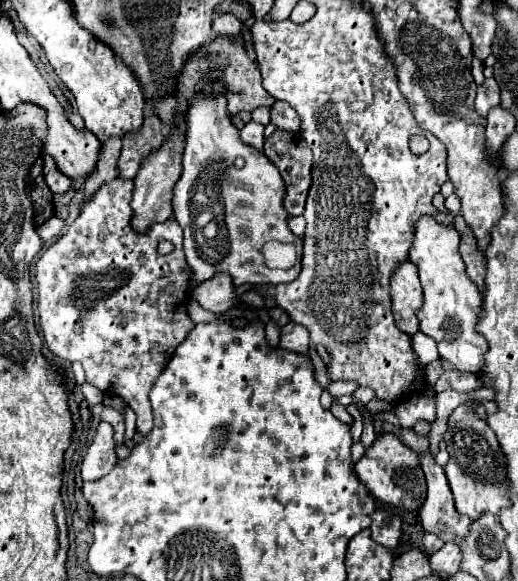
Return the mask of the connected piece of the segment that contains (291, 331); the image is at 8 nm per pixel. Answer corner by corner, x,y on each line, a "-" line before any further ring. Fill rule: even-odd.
289,321
281,329
279,347
285,349
285,351
293,351
293,353
307,353
307,349
309,349
309,333
299,323

